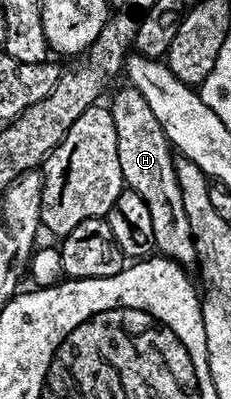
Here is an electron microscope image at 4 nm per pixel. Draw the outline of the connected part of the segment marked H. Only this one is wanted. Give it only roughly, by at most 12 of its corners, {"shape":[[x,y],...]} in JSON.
{"shape":[[141,91],[109,101],[123,183],[155,249],[194,266],[175,157]]}

